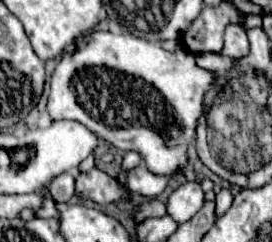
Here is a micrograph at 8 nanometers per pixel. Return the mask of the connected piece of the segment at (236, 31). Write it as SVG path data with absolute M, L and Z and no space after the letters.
M227 25L225 29L225 45L219 55L223 57L245 57L249 53L249 41L245 41L243 25Z

